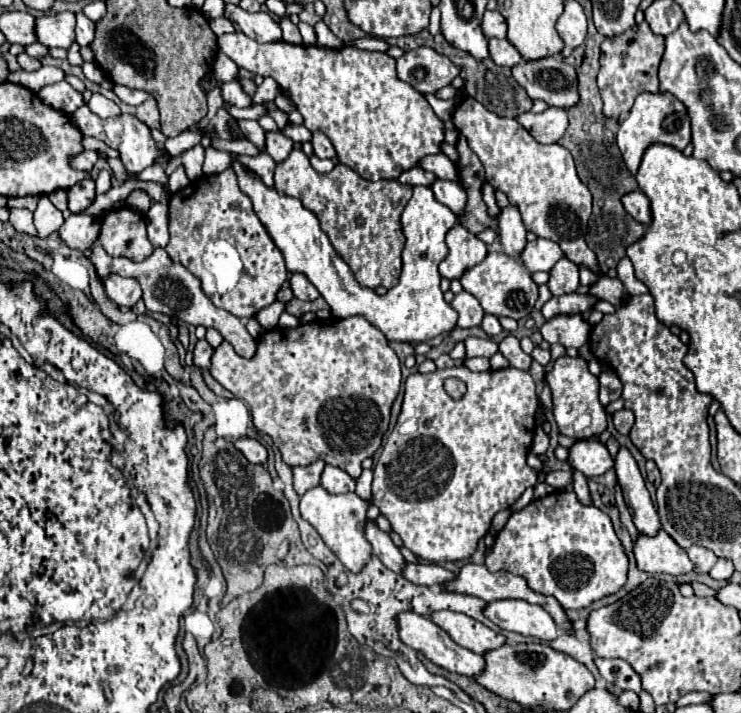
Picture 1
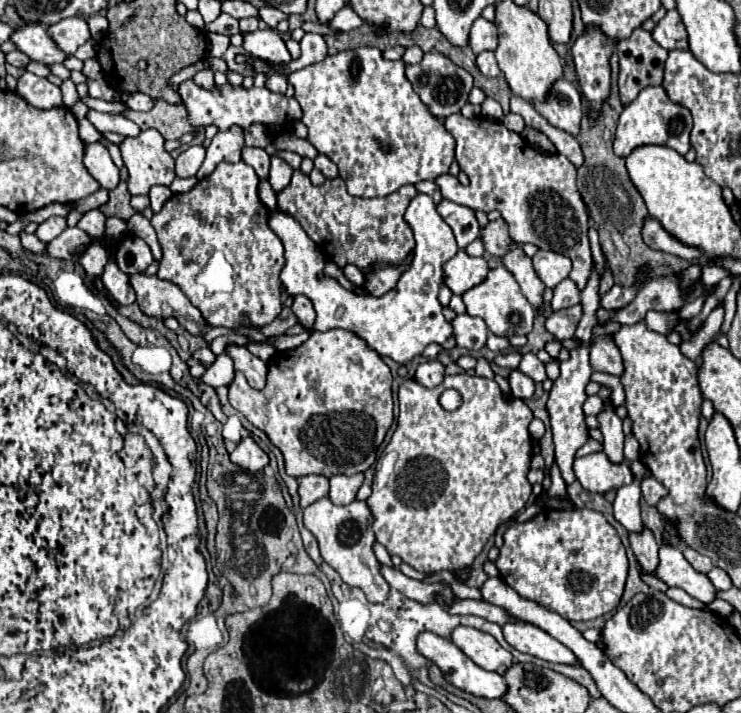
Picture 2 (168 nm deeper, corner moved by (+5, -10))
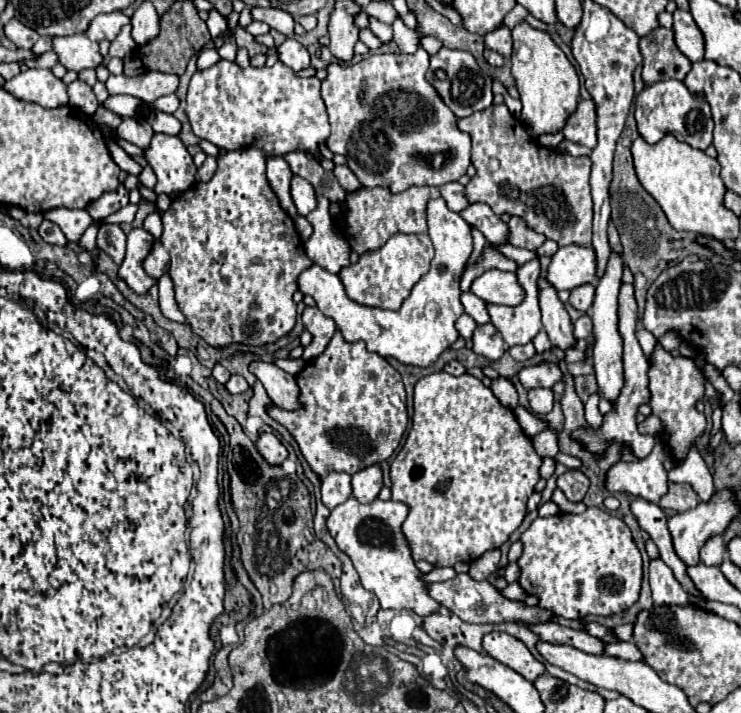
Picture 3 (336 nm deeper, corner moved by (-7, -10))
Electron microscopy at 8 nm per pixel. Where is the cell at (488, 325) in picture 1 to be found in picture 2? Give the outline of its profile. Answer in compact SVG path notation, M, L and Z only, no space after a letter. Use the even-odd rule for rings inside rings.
M488 334L488 342L486 342L486 346L488 346L492 352L502 352L502 350L510 348L508 338L496 338L496 334Z

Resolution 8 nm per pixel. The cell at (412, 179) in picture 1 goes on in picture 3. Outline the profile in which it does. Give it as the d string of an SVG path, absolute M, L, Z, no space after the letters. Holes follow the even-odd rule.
M448 182L440 186L440 194L452 212L462 212L470 206L468 198L464 198L464 186L460 182Z

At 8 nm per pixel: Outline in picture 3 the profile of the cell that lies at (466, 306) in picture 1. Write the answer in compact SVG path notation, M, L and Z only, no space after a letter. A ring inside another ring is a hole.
M484 324L484 326L478 326L474 330L474 336L472 336L472 350L484 358L488 358L490 362L496 362L502 358L502 354L506 352L506 346L504 346L504 340L500 338L500 332L492 326L492 324Z

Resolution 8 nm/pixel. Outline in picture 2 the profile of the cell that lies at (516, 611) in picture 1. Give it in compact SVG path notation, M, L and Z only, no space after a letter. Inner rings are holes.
M506 622L502 626L502 632L506 642L520 652L548 662L576 664L574 654L566 646L562 646L558 640L554 640L548 632L540 630L538 626L532 626L530 622Z

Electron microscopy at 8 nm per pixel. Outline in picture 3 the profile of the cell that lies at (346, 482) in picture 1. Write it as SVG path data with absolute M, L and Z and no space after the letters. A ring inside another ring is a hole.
M380 466L364 468L352 476L352 494L362 504L376 500L382 486L384 486L384 482L382 482Z

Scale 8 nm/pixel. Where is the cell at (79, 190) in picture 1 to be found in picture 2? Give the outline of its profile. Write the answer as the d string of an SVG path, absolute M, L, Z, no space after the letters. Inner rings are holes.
M92 208L82 214L82 218L78 220L78 228L82 228L92 238L102 238L104 236L104 220L106 220L106 216L98 208Z

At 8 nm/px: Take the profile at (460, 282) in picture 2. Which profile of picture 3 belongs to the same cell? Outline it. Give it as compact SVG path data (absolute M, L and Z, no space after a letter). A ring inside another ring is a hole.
M486 270L472 282L470 288L478 298L490 304L504 304L504 306L518 306L524 298L524 290L518 284L516 274L502 272L502 270Z

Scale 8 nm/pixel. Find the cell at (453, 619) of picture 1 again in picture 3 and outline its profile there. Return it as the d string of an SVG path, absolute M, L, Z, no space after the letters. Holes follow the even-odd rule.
M490 632L484 636L484 650L494 660L506 664L508 668L522 674L526 680L534 682L538 676L546 672L544 664L532 656L532 652L520 642L504 632Z

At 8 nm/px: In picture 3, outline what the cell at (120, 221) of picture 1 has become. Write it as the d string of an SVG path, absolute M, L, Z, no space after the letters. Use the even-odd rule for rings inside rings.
M156 242L156 244L154 244L154 248L150 250L148 258L144 260L144 270L146 270L146 274L148 274L148 276L152 276L152 278L156 278L156 280L158 280L162 274L166 274L166 272L168 272L168 266L170 266L168 250L166 250L160 242Z

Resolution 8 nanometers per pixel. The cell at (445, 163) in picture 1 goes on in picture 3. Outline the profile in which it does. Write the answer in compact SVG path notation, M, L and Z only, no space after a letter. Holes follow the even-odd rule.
M492 104L490 108L476 112L468 118L458 120L458 128L472 136L472 164L476 166L476 176L466 186L466 196L470 202L486 202L496 214L512 214L526 220L526 224L544 234L546 238L566 244L592 244L592 196L588 174L592 162L588 156L570 156L558 150L548 150L526 134L522 124L508 112L506 104Z

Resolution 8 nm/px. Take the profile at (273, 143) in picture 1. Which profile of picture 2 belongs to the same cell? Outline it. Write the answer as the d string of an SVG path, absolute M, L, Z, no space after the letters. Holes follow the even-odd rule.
M272 156L272 160L270 160L270 176L268 176L268 182L272 184L274 192L280 192L282 188L286 188L288 182L290 182L290 176L292 176L290 164L284 162L284 160L278 158L278 156Z

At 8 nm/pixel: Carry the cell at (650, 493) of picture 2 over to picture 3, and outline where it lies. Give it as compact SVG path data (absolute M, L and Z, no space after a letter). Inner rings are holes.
M670 484L666 496L660 500L662 508L672 508L676 512L686 512L698 504L700 504L700 498L690 484Z

